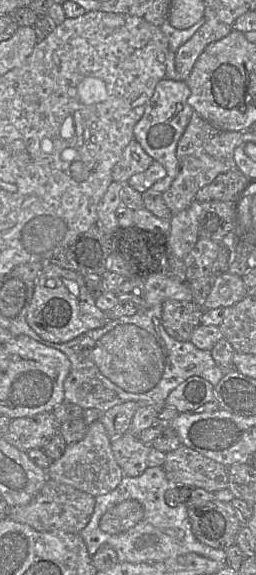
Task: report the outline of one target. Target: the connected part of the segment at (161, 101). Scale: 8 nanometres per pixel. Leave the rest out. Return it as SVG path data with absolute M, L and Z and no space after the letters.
M164 78L160 80L155 88L154 94L150 99L146 110L141 117L141 119L136 123L134 127L134 138L137 142L140 143L142 148L154 159L160 162L166 169L167 174L166 176L153 184L147 191L142 193L143 200L144 196L148 195L162 195L166 190L168 190L175 180L178 174L178 161L176 155L176 149L179 140L181 139L182 135L184 134L190 120L192 117L193 109L188 104L188 97L191 94L191 90L186 84L185 81L174 81L171 79Z

